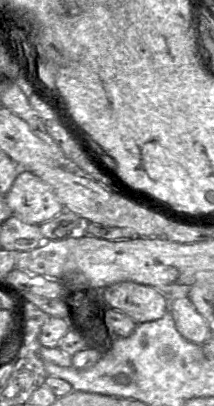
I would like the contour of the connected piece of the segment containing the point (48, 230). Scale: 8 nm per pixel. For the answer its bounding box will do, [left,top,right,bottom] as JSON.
[39,210,90,240]

